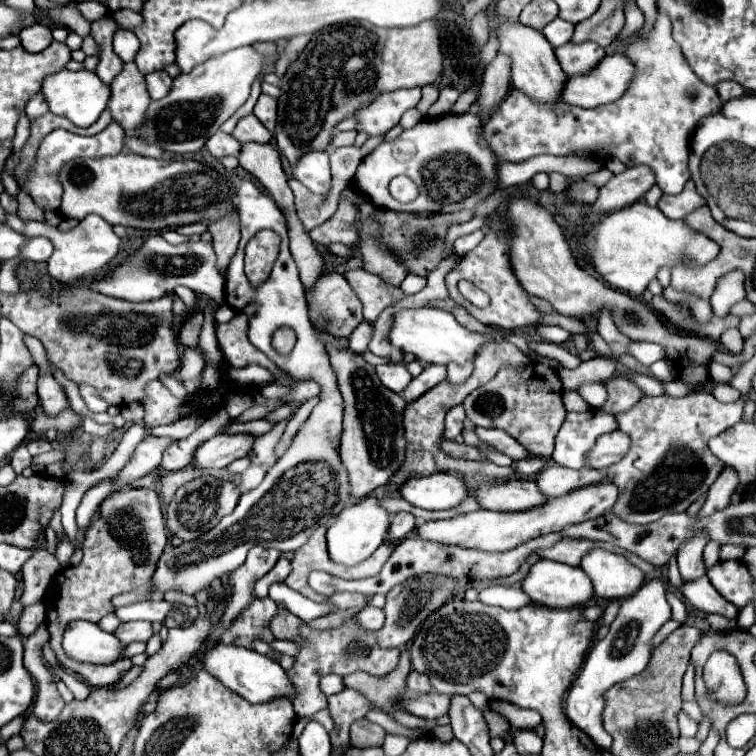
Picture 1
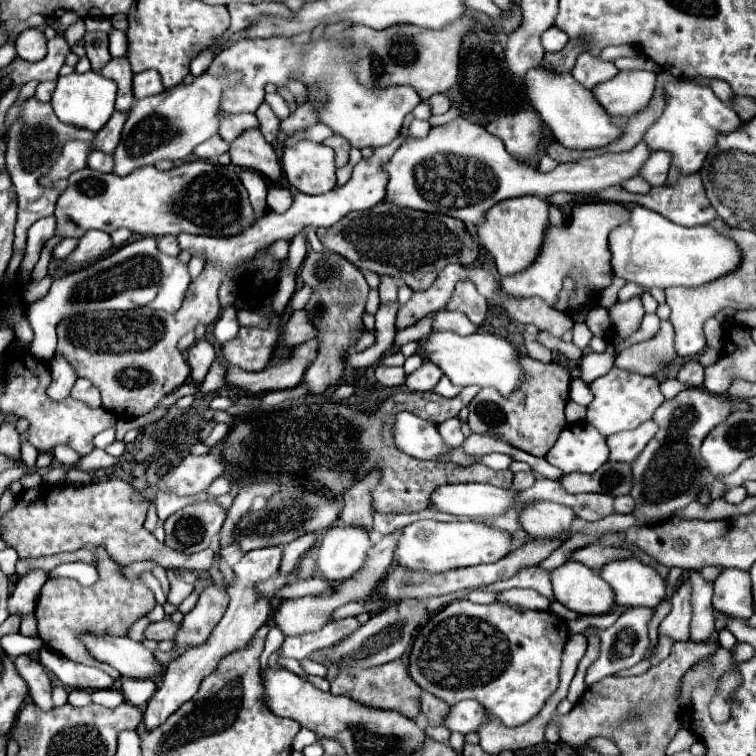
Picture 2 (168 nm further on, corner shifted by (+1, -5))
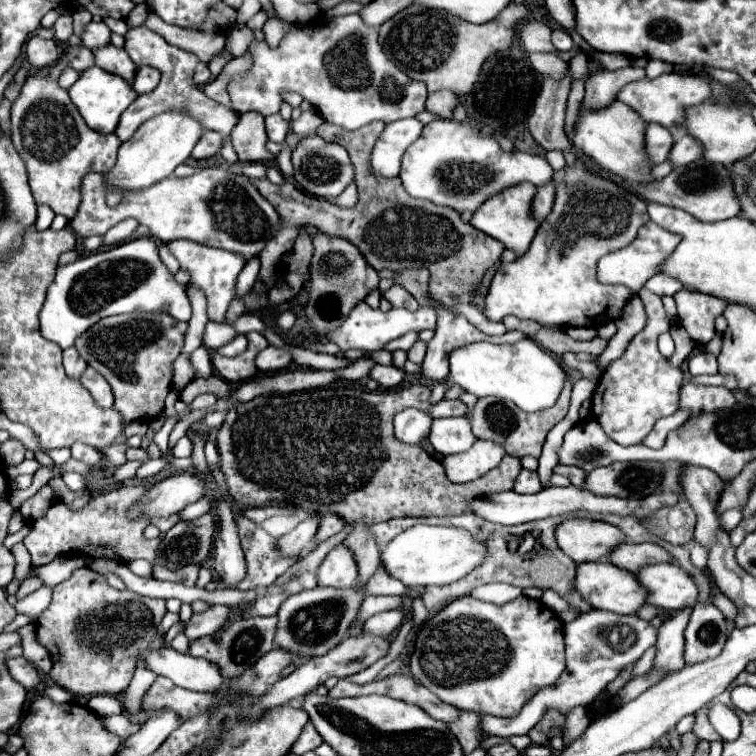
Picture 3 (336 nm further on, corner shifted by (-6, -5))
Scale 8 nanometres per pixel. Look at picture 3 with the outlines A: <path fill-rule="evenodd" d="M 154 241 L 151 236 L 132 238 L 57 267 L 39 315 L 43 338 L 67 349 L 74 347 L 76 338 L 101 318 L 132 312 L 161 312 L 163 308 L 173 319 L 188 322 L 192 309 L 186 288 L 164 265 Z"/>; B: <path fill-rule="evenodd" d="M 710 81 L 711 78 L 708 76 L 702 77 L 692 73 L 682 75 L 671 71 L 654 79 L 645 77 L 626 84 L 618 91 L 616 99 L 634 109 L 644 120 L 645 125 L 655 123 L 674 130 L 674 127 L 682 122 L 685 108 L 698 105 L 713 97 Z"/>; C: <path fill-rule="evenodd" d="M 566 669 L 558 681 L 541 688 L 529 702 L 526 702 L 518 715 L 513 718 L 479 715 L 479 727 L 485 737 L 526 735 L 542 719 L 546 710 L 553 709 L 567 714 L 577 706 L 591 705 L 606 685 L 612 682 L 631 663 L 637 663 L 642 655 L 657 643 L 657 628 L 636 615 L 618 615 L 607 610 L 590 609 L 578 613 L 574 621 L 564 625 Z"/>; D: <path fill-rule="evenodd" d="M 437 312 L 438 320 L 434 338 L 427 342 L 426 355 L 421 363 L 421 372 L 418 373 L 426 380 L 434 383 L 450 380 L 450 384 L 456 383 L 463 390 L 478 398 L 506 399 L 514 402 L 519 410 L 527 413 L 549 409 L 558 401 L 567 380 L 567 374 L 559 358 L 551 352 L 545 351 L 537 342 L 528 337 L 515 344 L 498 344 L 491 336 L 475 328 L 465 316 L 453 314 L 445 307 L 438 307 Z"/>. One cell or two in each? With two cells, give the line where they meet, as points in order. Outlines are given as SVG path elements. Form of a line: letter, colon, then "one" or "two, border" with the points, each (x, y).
A: one
B: one
C: one
D: two, border (493, 341), (473, 341), (456, 347), (448, 355), (450, 379)

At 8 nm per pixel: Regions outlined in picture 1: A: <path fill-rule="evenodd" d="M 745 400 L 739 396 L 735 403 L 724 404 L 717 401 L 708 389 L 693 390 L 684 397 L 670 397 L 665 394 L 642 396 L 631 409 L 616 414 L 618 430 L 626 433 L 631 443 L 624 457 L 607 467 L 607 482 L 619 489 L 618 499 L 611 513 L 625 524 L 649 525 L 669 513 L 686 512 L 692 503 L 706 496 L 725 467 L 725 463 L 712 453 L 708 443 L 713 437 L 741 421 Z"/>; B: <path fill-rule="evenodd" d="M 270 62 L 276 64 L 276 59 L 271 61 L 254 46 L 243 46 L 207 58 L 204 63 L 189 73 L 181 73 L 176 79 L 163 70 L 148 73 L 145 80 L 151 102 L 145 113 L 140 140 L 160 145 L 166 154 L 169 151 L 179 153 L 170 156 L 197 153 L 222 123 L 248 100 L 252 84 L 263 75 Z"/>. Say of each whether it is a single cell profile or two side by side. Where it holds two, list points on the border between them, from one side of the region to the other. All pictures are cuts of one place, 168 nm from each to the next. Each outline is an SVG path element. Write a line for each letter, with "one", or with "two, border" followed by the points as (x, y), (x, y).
A: one
B: two, border (173, 79), (171, 89), (165, 96), (157, 100), (151, 100)

